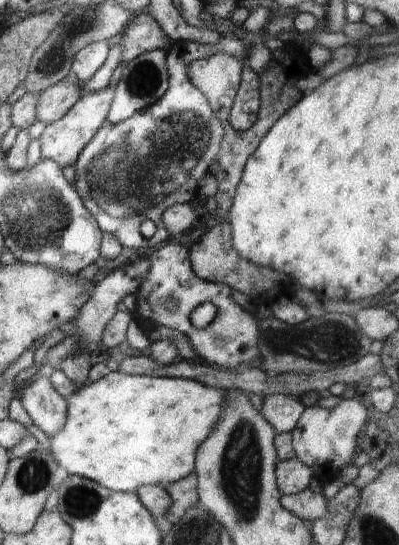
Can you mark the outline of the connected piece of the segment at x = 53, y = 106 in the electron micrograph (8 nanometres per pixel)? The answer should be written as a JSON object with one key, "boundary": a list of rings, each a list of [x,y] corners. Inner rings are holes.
{"boundary":[[[66,77],[40,92],[36,106],[38,120],[47,122],[63,118],[67,111],[81,98],[82,88],[74,80]]]}

